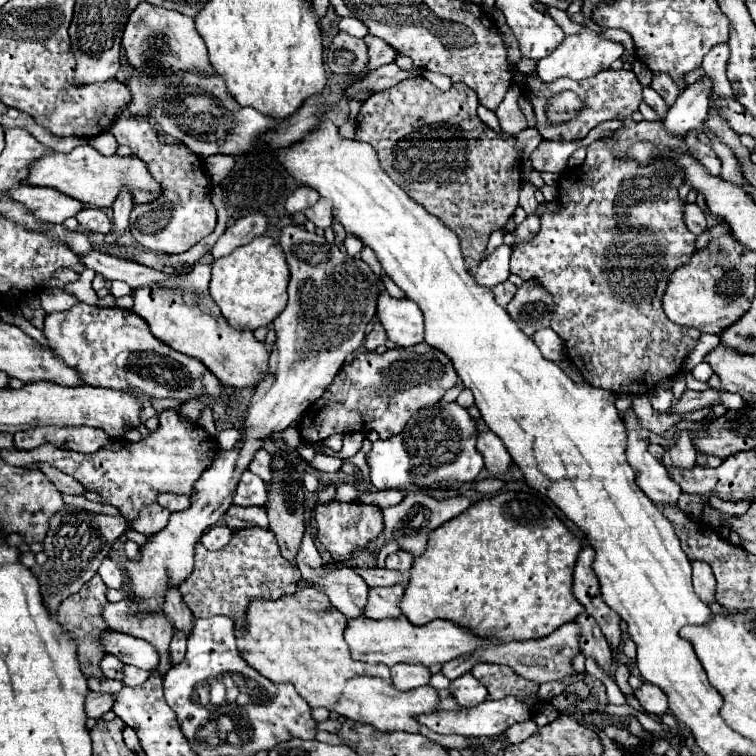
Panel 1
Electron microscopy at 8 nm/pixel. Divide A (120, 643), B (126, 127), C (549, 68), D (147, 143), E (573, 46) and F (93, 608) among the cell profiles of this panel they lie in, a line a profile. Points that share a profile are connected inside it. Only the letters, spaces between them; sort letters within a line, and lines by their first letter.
A
B D
C E
F

